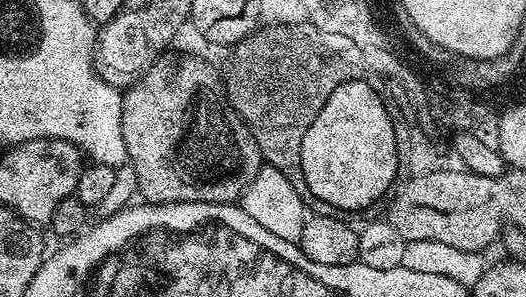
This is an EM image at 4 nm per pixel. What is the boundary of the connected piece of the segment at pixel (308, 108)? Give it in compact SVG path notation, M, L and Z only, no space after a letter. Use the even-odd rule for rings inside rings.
M307 21L259 26L246 39L232 47L229 52L230 60L226 63L226 73L224 71L221 80L226 90L227 101L250 131L250 136L258 146L263 160L269 166L280 169L284 177L288 177L288 185L296 189L296 194L300 196L300 201L310 215L332 217L336 214L336 208L328 205L328 201L320 201L320 197L316 197L312 189L308 189L308 181L304 181L300 149L304 133L308 133L312 121L316 121L318 110L322 108L324 96L331 95L340 84L352 81L356 77L356 68L353 62L346 60L345 63L340 56L326 51L325 45L327 46L322 34Z

